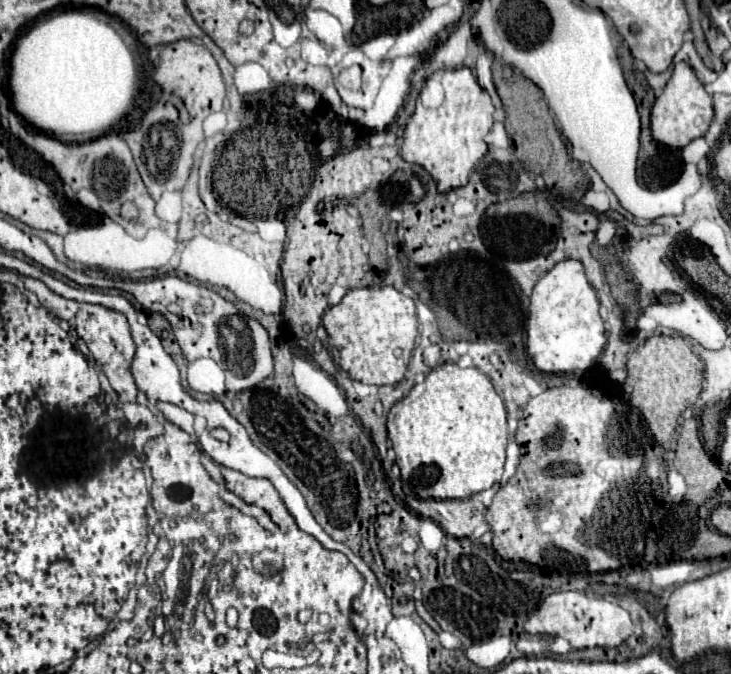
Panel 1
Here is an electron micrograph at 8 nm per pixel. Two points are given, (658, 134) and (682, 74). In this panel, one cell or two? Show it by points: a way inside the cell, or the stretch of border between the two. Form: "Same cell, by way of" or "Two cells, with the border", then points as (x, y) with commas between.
Same cell, by way of (659, 133)

